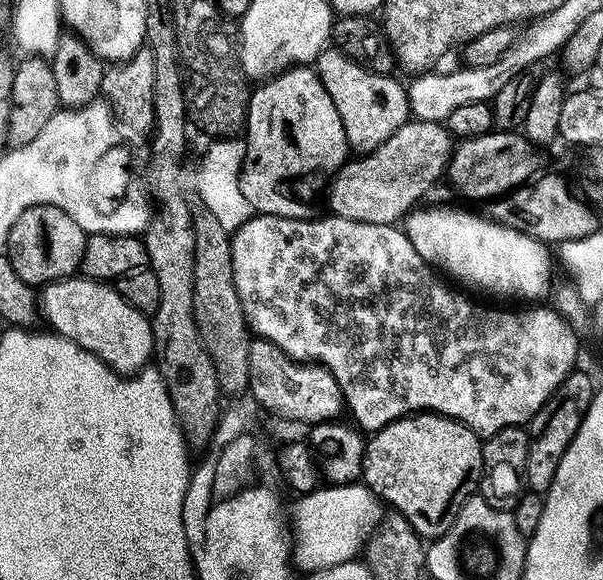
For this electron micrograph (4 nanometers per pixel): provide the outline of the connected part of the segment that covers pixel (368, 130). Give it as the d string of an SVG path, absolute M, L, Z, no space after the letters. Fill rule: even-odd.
M326 48L321 51L317 58L315 69L323 88L327 88L327 93L331 95L331 101L334 102L335 108L339 108L339 116L343 120L343 132L349 141L350 151L364 156L371 154L379 144L383 144L390 136L398 130L404 122L410 121L411 113L409 109L409 95L404 85L400 86L396 82L396 77L387 74L374 74L368 66L361 66L357 62L342 54L336 48Z

